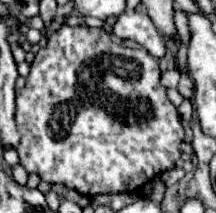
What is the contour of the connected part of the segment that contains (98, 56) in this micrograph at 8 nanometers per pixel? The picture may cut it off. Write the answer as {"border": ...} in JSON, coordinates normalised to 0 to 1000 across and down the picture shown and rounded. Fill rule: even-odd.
{"border":[[[306,108],[269,146],[250,146],[241,174],[222,183],[222,211],[167,249],[167,268],[157,268],[157,286],[139,305],[139,352],[120,371],[120,408],[74,437],[74,587],[102,615],[102,653],[93,653],[93,681],[74,700],[83,728],[93,728],[93,775],[130,812],[167,812],[194,850],[287,859],[287,869],[306,869],[324,887],[352,887],[361,906],[380,906],[398,925],[435,925],[454,906],[639,906],[676,859],[694,859],[741,812],[806,784],[806,765],[833,746],[833,671],[852,662],[852,606],[843,606],[843,577],[833,577],[833,540],[824,540],[815,502],[796,493],[796,474],[778,465],[769,408],[741,390],[741,305],[731,305],[731,286],[657,221],[639,221],[639,230],[556,221],[472,136],[324,127]],[[500,493],[583,493],[583,521],[602,531],[593,549],[657,559],[657,568],[639,568],[639,577],[556,568],[556,559],[537,559],[528,540],[500,531]]]}

